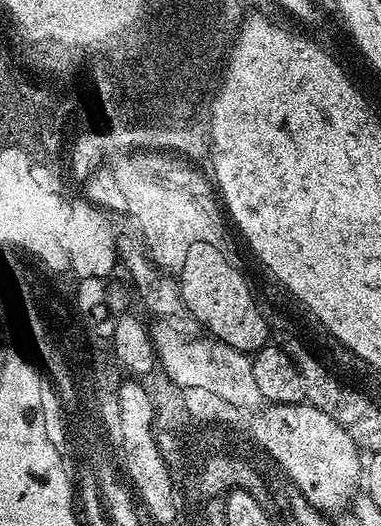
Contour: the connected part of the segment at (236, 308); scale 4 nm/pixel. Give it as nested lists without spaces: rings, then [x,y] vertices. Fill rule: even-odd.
[[[192,244],[180,271],[182,304],[209,337],[237,350],[253,352],[267,345],[272,331],[254,299],[251,283],[237,269],[218,246]]]

